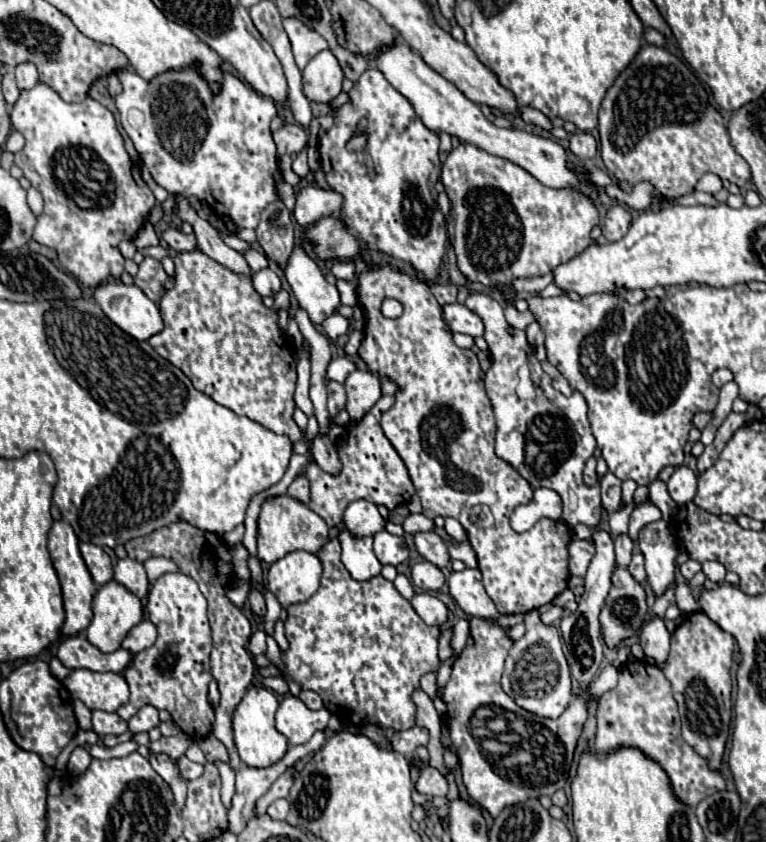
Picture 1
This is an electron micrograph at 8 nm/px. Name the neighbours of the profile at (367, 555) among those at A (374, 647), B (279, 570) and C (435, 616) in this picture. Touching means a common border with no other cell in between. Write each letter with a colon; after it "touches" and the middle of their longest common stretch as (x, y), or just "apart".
A: touches (346, 568)
B: apart
C: apart

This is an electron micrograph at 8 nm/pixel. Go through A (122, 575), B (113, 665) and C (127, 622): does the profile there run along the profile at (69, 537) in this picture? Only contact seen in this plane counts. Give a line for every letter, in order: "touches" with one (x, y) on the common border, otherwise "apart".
A: apart
B: touches (72, 635)
C: touches (92, 610)

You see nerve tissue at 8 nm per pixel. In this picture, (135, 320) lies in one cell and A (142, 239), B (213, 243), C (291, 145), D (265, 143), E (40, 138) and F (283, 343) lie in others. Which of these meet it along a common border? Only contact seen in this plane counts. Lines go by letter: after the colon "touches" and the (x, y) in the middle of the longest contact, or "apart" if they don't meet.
A: apart
B: apart
C: apart
D: apart
E: touches (105, 282)
F: touches (162, 322)

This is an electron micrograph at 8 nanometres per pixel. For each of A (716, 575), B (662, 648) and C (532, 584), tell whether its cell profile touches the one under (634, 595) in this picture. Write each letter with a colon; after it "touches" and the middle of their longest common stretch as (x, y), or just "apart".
A: apart
B: touches (642, 625)
C: apart

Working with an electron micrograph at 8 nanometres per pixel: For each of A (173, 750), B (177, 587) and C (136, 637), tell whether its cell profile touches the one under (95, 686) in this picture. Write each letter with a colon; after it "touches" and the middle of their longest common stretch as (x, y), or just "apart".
A: apart
B: touches (129, 692)
C: apart

